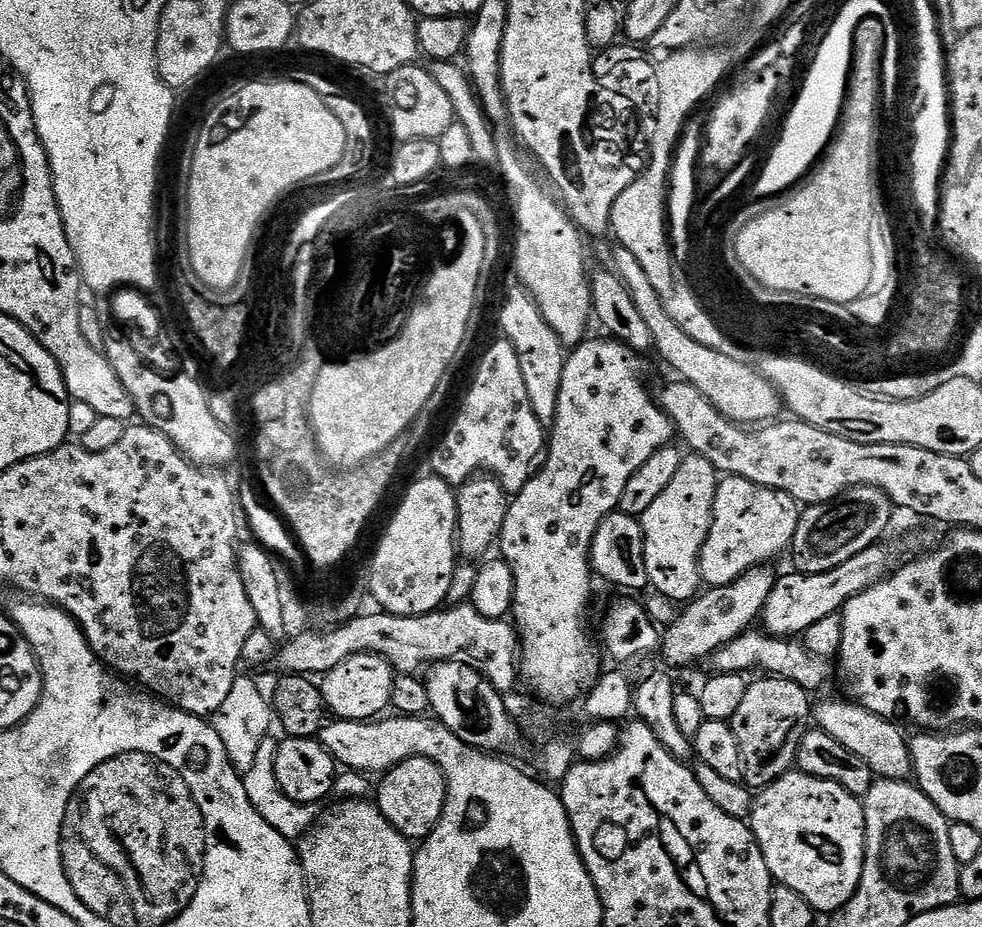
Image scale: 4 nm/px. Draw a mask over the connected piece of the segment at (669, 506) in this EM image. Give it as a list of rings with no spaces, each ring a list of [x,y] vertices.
[[[685,455],[670,486],[638,517],[646,538],[648,583],[659,595],[673,602],[691,602],[702,591],[700,555],[710,534],[717,483],[716,468],[706,458]]]

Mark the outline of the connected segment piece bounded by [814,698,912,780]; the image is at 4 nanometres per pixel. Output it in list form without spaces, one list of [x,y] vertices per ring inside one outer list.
[[[847,699],[824,700],[814,708],[814,724],[819,731],[830,734],[834,742],[842,742],[850,754],[858,754],[866,766],[870,766],[873,777],[881,780],[908,780],[912,772],[910,744],[900,733],[899,723],[882,718],[861,704]]]

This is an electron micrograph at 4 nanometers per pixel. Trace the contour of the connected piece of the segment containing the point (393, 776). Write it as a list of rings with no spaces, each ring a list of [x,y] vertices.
[[[409,756],[399,762],[401,764],[394,765],[388,773],[383,773],[384,781],[375,789],[374,803],[409,842],[422,842],[444,817],[448,782],[444,779],[443,768],[435,760]]]

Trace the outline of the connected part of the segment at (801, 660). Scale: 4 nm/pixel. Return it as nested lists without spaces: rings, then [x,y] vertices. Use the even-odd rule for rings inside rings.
[[[749,630],[743,636],[732,640],[726,647],[718,649],[710,657],[710,664],[713,664],[713,669],[721,672],[743,672],[745,674],[751,673],[752,667],[761,668],[764,671],[761,673],[769,677],[789,680],[809,690],[822,687],[831,676],[834,676],[833,665],[822,658],[811,656],[804,649],[803,643],[792,638],[770,636],[763,630]]]

